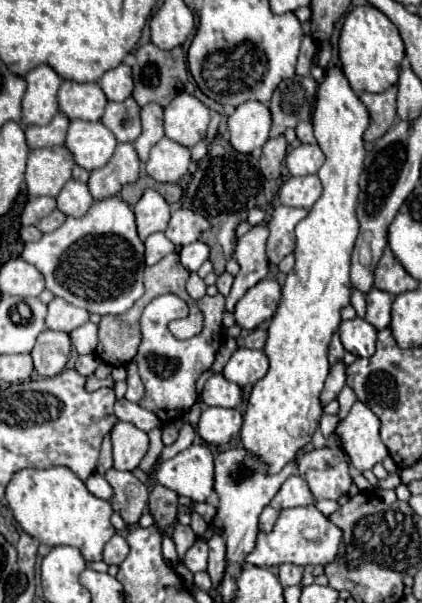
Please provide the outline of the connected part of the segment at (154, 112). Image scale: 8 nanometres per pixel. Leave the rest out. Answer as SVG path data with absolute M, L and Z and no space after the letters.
M156 103L142 107L142 135L134 141L142 165L148 163L152 147L164 137L164 109Z

